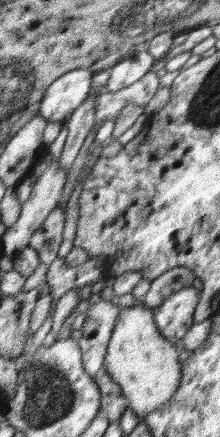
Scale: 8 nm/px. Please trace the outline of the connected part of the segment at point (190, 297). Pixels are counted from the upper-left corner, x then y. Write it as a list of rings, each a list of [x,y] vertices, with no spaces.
[[[193,285],[166,297],[162,304],[152,309],[158,332],[170,343],[177,345],[194,324],[194,312],[200,295]]]

